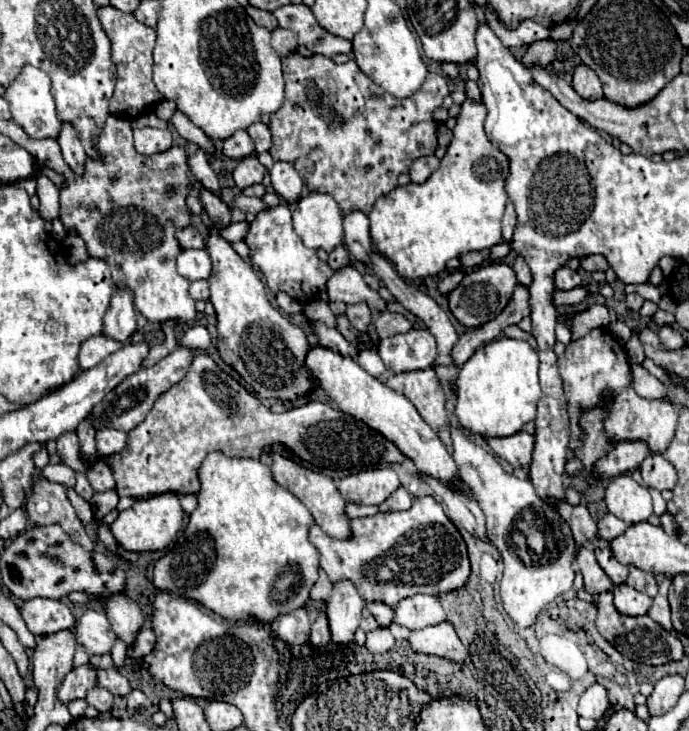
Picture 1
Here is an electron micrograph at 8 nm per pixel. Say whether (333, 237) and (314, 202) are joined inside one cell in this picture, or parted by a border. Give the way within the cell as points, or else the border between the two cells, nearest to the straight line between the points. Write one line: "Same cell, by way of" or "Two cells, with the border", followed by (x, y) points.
Same cell, by way of (330, 218)

